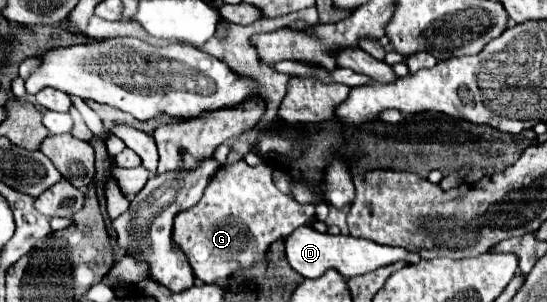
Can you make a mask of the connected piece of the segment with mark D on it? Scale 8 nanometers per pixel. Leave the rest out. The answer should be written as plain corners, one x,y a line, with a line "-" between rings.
298,227
298,231
294,231
290,239
286,239
286,259
294,271
312,279
320,277
330,267
338,269
346,277
356,277
356,275
366,275
370,271
376,271
378,267
384,267
396,261
406,261
406,263
420,261
420,257
414,251
406,251
404,247
388,247
388,245
380,245
368,239
356,239
352,235
318,233
310,227

